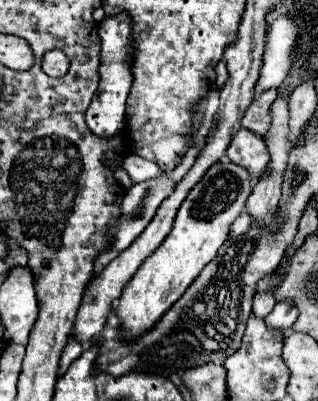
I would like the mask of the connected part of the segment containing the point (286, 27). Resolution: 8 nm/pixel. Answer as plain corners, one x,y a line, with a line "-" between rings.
277,16
271,22
263,54
261,76
255,86
255,96
259,96
259,92
267,88
277,88
285,80
287,70
291,70
293,64
291,52
295,48
299,30
301,30
299,22
291,16

